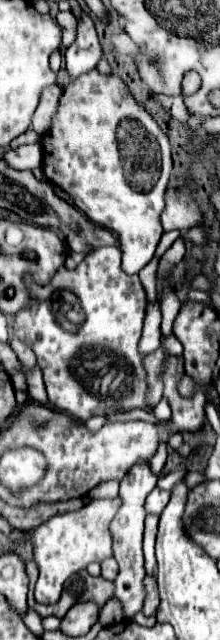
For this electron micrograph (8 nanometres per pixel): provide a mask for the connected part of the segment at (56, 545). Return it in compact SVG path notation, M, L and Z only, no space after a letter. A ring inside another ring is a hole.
M120 498L114 500L92 500L84 508L72 514L62 514L50 518L46 528L38 528L32 534L34 542L34 562L40 568L40 576L36 582L36 602L38 604L54 604L60 598L64 582L78 570L86 568L90 562L102 562L112 556L112 536L108 530L110 520L120 508Z

